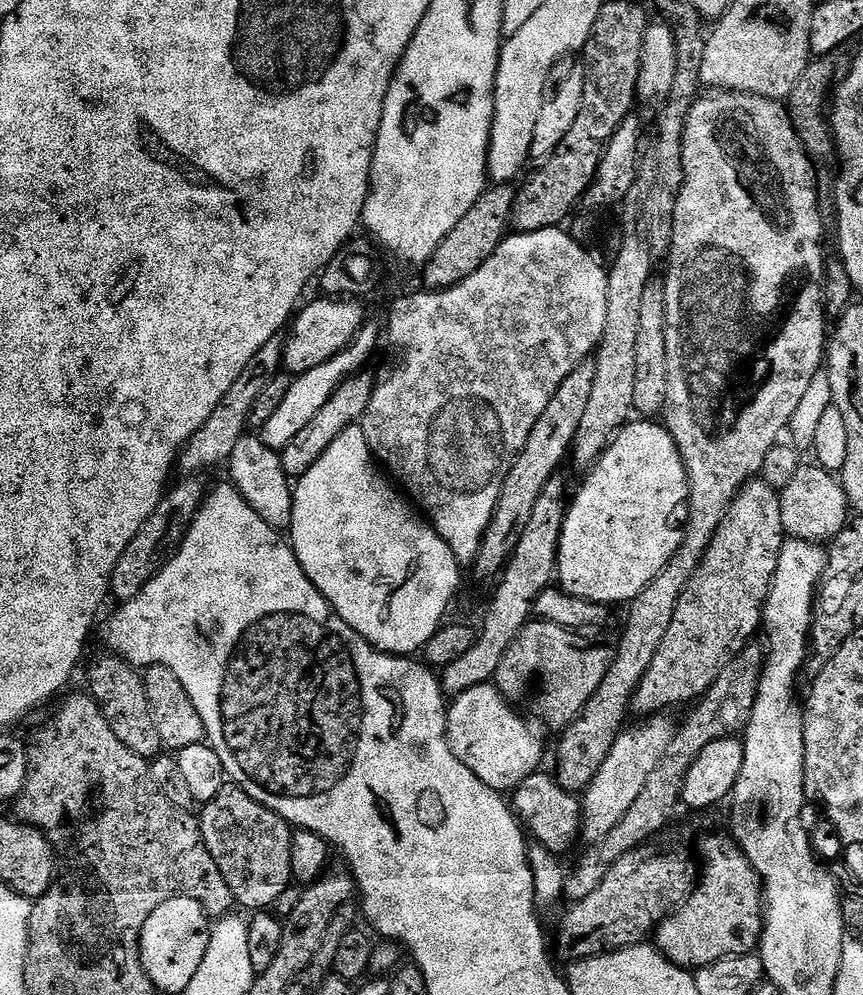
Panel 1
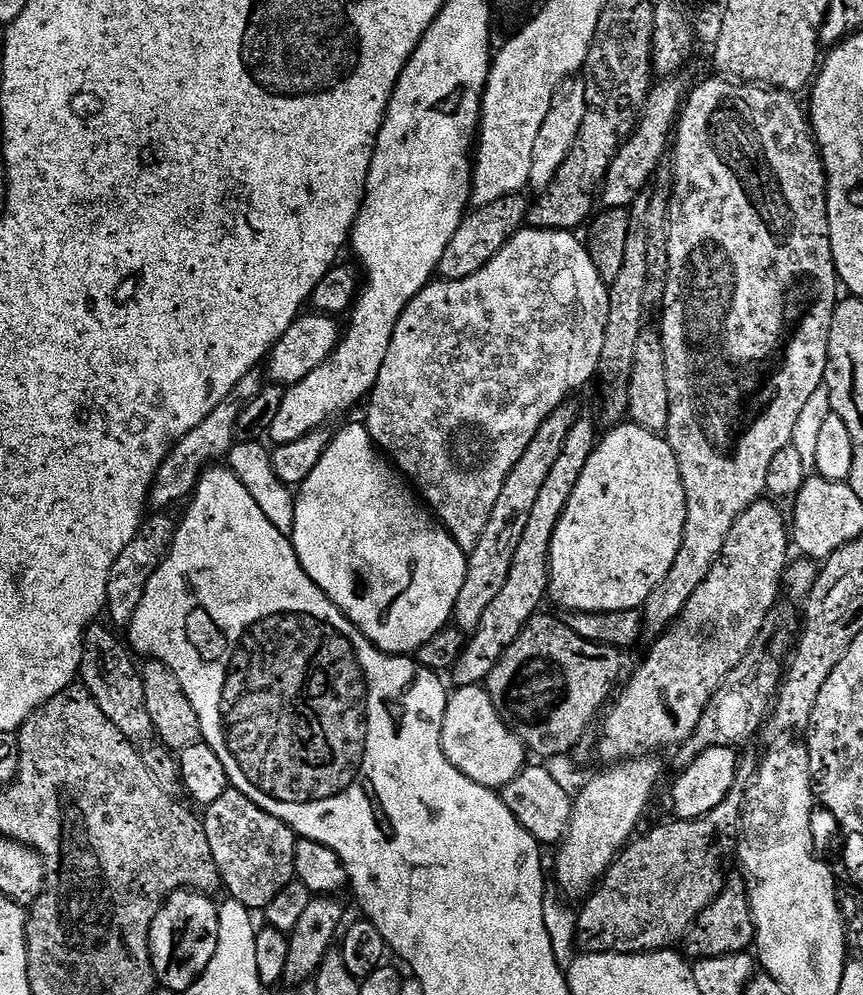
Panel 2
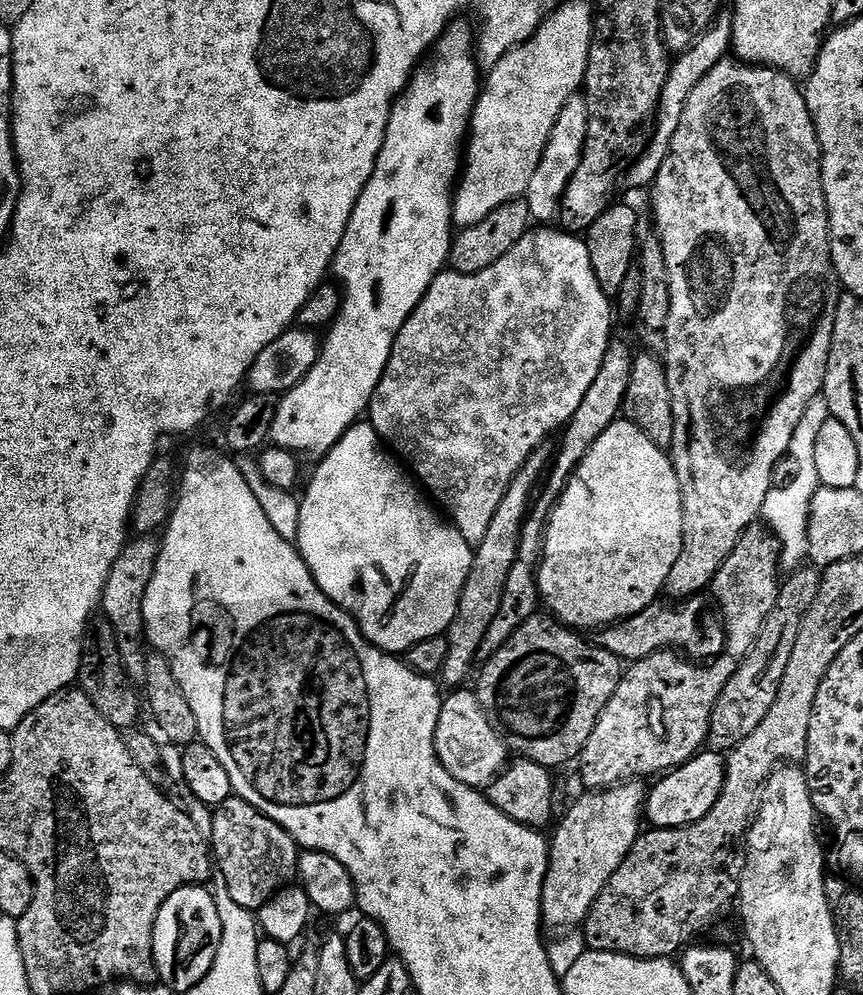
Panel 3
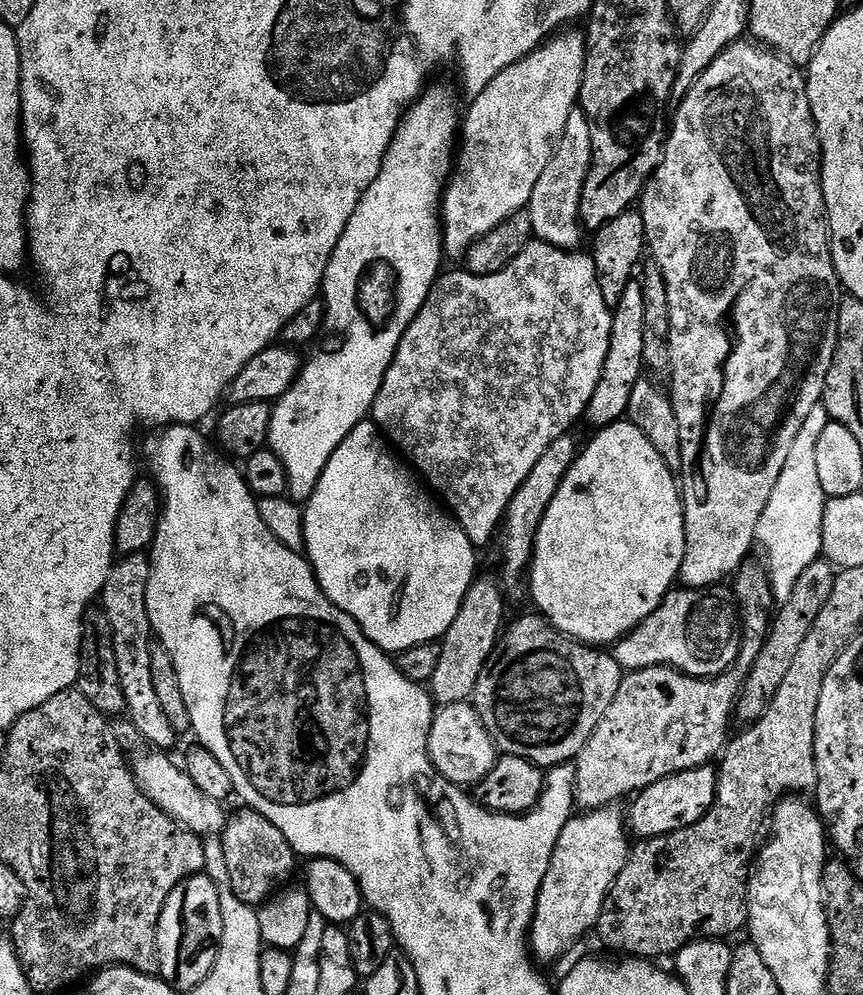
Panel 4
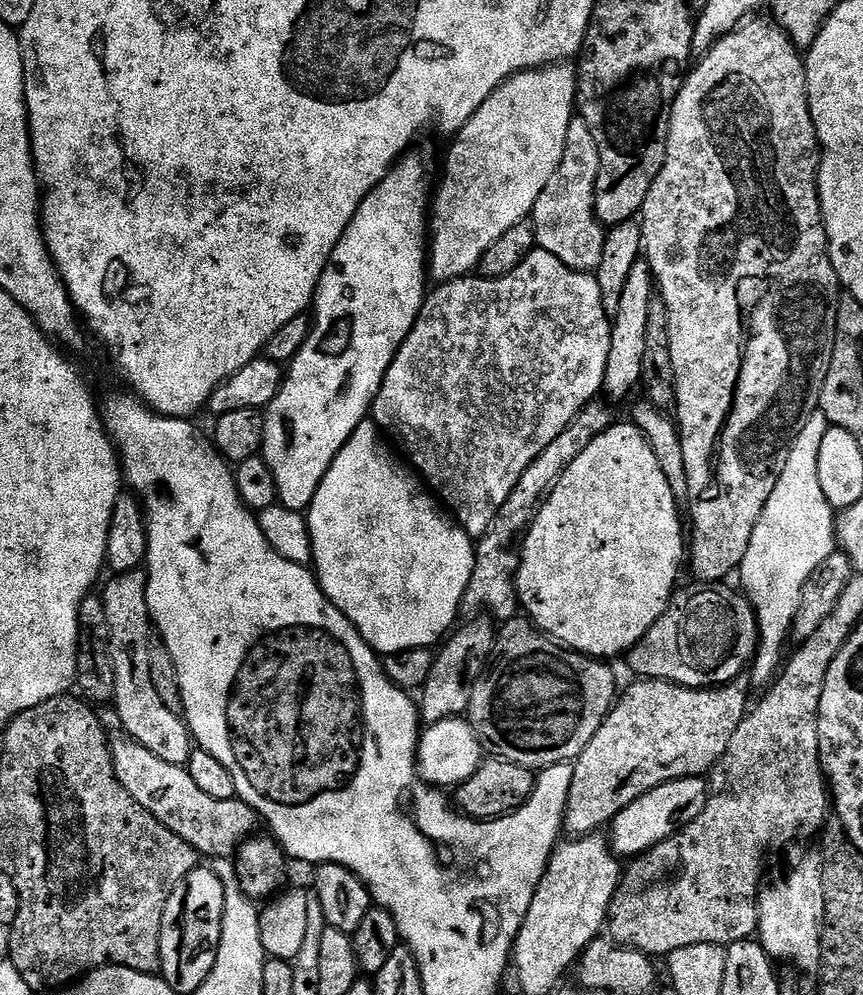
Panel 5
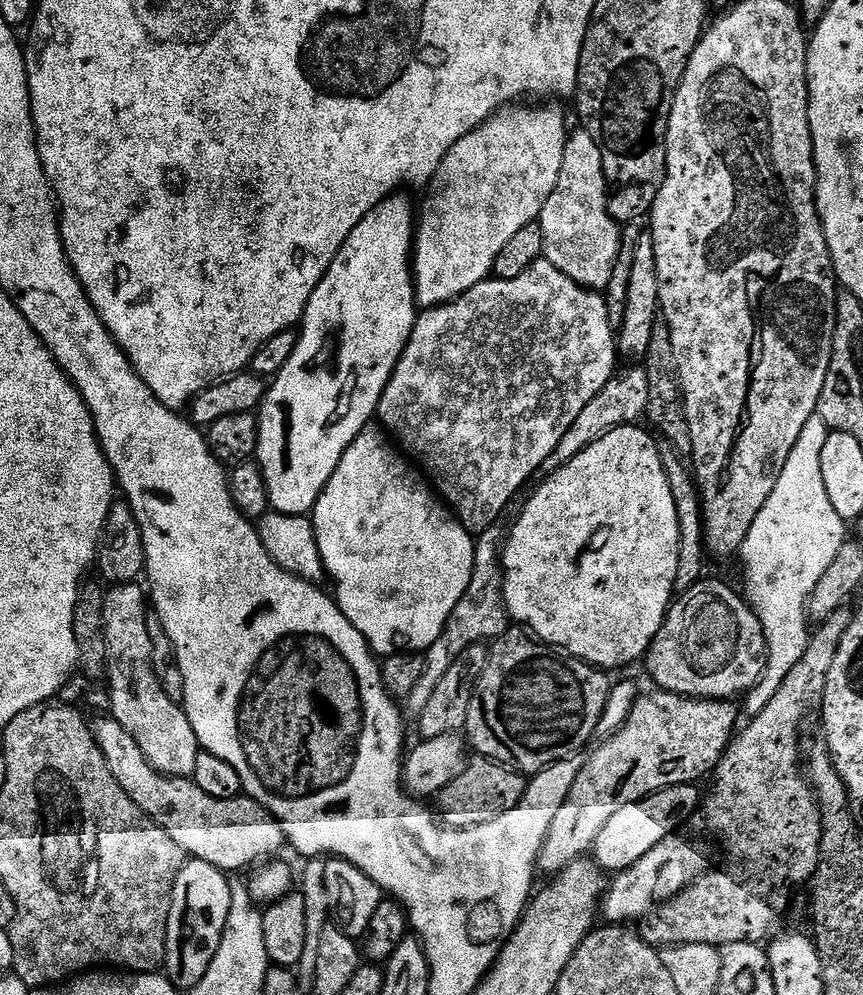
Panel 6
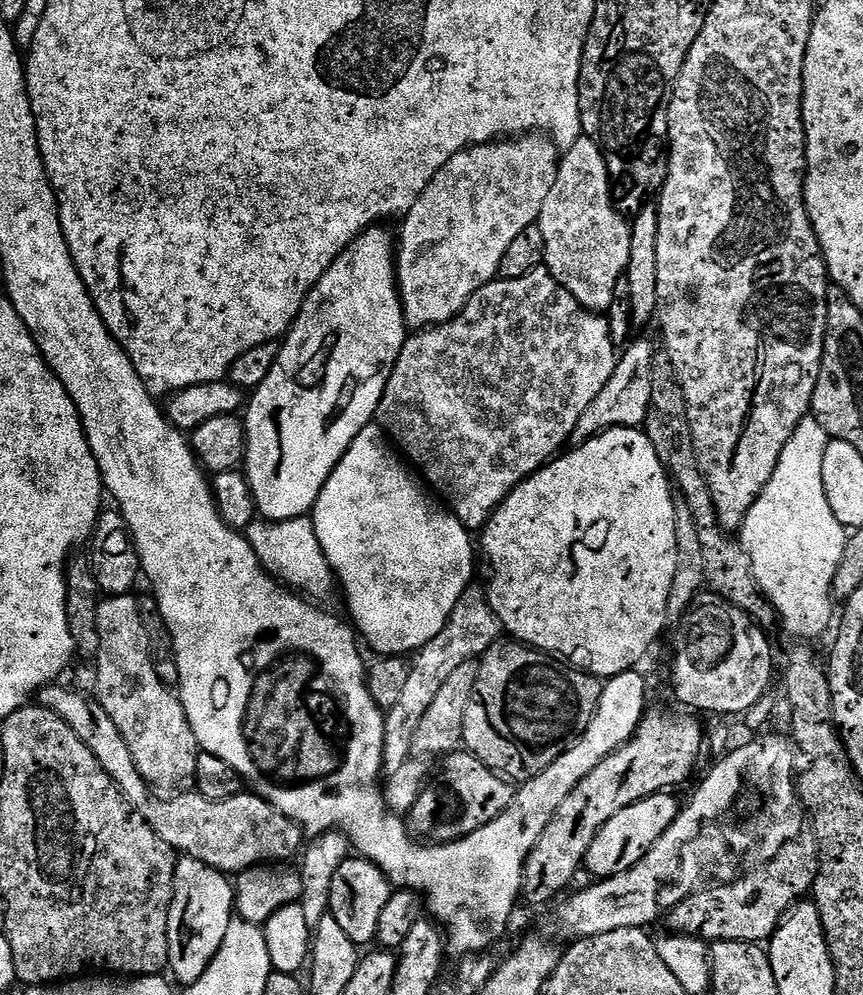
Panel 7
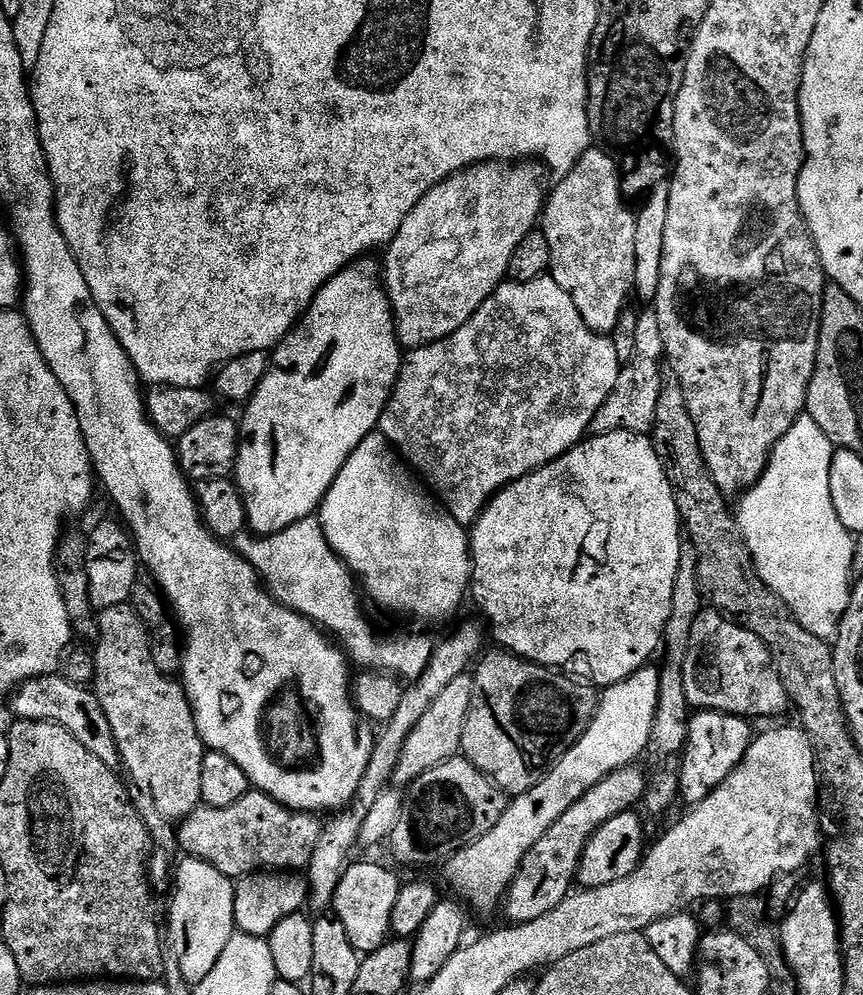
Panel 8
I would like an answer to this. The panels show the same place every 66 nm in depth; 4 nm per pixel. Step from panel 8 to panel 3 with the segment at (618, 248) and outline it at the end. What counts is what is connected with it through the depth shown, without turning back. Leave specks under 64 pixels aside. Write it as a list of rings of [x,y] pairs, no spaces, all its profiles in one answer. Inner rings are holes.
[[[577,94],[568,99],[566,106],[562,106],[562,114],[558,114],[554,128],[550,130],[550,138],[546,142],[546,148],[538,162],[538,170],[534,170],[534,178],[530,178],[526,199],[533,221],[555,221],[557,219],[560,199],[564,197],[564,191],[570,178],[574,178],[574,174],[578,170],[578,162],[582,162],[584,143],[587,137],[588,103],[584,101],[583,95]]]

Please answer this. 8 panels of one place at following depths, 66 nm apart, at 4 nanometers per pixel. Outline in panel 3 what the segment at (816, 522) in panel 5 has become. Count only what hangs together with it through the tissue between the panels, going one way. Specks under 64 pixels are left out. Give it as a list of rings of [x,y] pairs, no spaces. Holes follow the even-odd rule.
[[[822,394],[815,396],[810,406],[806,406],[806,414],[802,414],[802,422],[798,422],[798,430],[794,430],[794,438],[788,447],[788,456],[796,467],[792,472],[792,480],[786,481],[781,488],[780,485],[774,486],[770,494],[766,494],[762,520],[780,543],[780,566],[784,570],[795,570],[808,560],[808,515],[814,494],[822,486],[818,478],[818,466],[814,462],[814,446],[822,426],[826,426],[829,418],[826,398]]]

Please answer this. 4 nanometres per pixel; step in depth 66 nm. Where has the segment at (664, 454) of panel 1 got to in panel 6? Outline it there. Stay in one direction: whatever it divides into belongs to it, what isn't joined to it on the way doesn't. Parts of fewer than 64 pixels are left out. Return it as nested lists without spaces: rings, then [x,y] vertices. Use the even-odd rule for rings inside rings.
[[[626,424],[623,428],[610,430],[598,442],[586,446],[568,464],[557,472],[549,472],[544,481],[532,492],[532,497],[524,504],[520,517],[507,529],[502,545],[502,563],[504,565],[504,604],[508,615],[517,625],[523,626],[537,640],[556,650],[563,650],[567,655],[575,656],[594,664],[601,670],[624,668],[635,660],[643,661],[648,648],[654,642],[662,622],[666,618],[676,592],[678,574],[678,510],[674,510],[674,494],[670,494],[670,482],[666,482],[666,470],[662,466],[660,444],[657,437],[647,427]]]

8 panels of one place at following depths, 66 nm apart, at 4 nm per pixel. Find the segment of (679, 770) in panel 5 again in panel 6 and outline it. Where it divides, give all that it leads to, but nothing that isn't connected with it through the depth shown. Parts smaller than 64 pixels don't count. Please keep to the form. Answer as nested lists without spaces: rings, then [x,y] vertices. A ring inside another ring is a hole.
[[[651,691],[645,696],[644,693],[637,695],[628,720],[616,732],[604,738],[596,749],[593,747],[587,753],[588,761],[585,759],[581,763],[578,778],[574,778],[574,786],[570,786],[566,802],[558,809],[558,814],[554,814],[554,822],[550,822],[550,830],[540,851],[538,868],[543,875],[545,872],[545,877],[551,878],[557,872],[566,870],[570,862],[587,857],[595,849],[598,834],[602,834],[602,826],[606,826],[606,822],[610,822],[611,816],[617,810],[622,810],[622,806],[645,800],[663,788],[700,782],[707,772],[709,775],[720,763],[724,751],[732,743],[738,726],[738,708],[737,705],[735,708],[732,700],[691,700],[689,696],[679,696],[673,692]]]

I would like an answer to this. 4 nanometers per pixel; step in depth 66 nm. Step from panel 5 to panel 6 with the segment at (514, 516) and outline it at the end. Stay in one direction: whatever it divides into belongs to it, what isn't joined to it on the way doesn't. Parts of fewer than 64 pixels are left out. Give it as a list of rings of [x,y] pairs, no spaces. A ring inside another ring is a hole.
[[[642,366],[624,367],[610,378],[610,382],[606,382],[606,386],[602,386],[598,394],[594,394],[594,398],[590,398],[586,410],[582,410],[582,414],[574,418],[574,426],[570,426],[570,430],[562,434],[562,442],[558,442],[554,454],[546,458],[543,466],[545,473],[557,472],[564,464],[570,463],[578,454],[582,454],[586,446],[598,442],[598,438],[602,438],[610,430],[623,428],[626,424],[636,424],[639,416],[641,419],[647,413],[650,386],[646,383],[646,370]],[[496,523],[492,528],[475,537],[474,570],[470,574],[470,586],[466,586],[466,594],[458,598],[458,606],[454,606],[454,614],[446,622],[438,642],[430,646],[424,656],[424,673],[418,678],[418,686],[406,698],[407,715],[418,718],[422,710],[426,710],[426,702],[430,702],[430,694],[434,694],[434,686],[442,682],[442,674],[450,670],[454,658],[462,654],[471,644],[496,640],[510,627],[508,607],[504,604],[504,565],[502,563],[502,545],[506,539],[506,528],[503,523]]]

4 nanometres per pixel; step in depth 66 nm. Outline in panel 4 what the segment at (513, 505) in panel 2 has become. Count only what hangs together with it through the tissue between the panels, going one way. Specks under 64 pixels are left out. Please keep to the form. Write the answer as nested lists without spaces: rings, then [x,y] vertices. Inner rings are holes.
[[[483,576],[473,580],[470,590],[466,590],[458,618],[454,618],[450,630],[439,641],[438,666],[430,681],[430,695],[437,705],[462,704],[471,697],[505,627],[504,592],[490,577]]]

